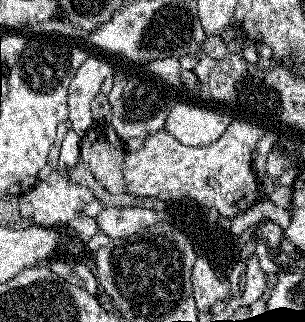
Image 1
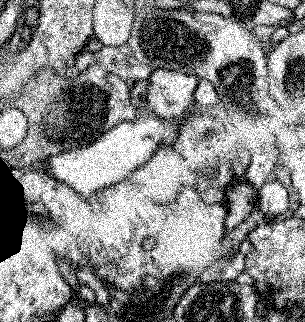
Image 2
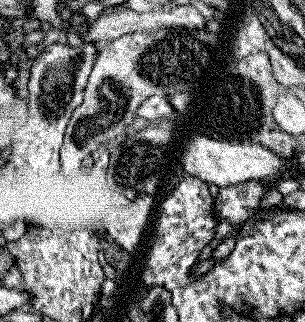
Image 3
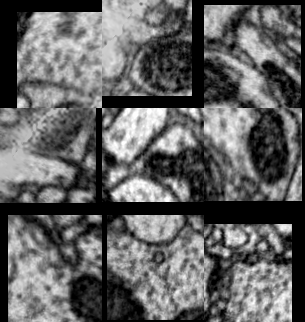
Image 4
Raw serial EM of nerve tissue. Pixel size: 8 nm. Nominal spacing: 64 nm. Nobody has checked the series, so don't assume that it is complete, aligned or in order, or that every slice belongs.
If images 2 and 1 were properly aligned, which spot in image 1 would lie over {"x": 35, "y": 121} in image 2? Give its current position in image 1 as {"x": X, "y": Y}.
{"x": 297, "y": 101}

